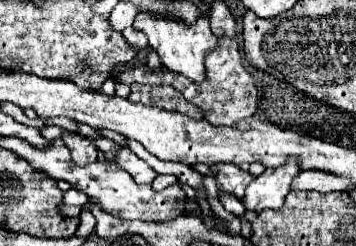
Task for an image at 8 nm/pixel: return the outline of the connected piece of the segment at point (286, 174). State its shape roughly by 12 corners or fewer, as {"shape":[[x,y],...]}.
{"shape":[[299,158],[267,168],[245,192],[251,212],[281,208],[291,180],[301,172]]}

